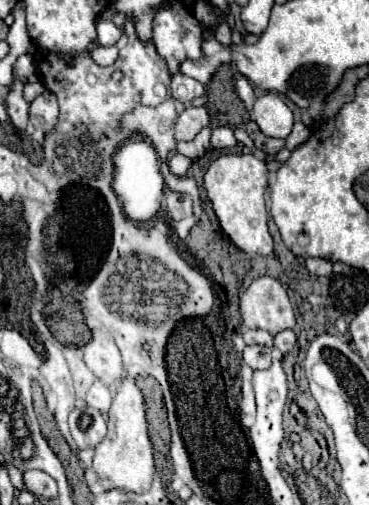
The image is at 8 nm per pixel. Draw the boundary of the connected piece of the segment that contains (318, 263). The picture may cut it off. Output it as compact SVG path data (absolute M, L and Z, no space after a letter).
M305 258L305 266L311 274L317 274L317 276L331 274L331 270L333 270L333 262L325 260L325 258Z

